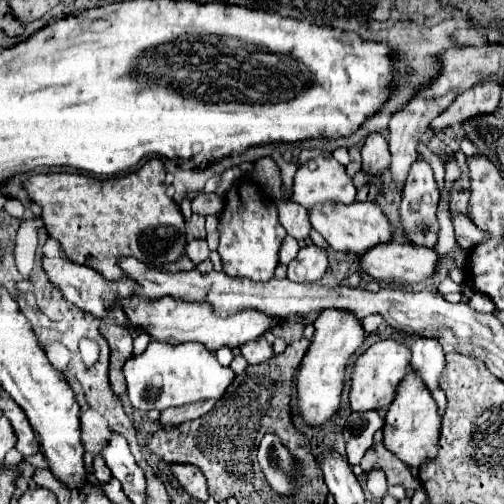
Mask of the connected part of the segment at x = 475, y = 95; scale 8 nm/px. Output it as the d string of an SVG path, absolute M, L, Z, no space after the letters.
M485 80L481 84L475 84L473 88L461 92L461 96L457 96L457 100L453 100L453 104L441 112L429 128L433 130L441 130L453 124L461 124L467 118L475 116L475 114L491 114L497 112L499 102L501 102L501 90L503 84L495 82L495 80Z

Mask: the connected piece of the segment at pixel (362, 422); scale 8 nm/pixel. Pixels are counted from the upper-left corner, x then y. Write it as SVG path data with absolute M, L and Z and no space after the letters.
M377 410L351 412L343 430L347 444L347 460L351 466L361 462L365 450L373 444L373 434L381 428L383 428L383 416Z

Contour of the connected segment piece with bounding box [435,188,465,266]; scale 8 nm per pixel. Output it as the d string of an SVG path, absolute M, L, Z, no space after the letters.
M441 190L441 204L437 210L437 220L439 220L439 240L435 244L437 252L441 258L451 256L457 266L463 266L465 262L465 250L459 250L455 246L455 232L453 232L453 222L451 222L451 212L449 212L449 190Z

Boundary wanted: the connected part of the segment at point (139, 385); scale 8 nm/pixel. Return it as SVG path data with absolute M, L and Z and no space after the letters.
M151 340L143 354L131 356L123 366L123 374L127 380L127 394L131 404L147 412L153 408L165 410L169 406L219 400L235 378L235 372L229 366L219 364L217 356L203 344L165 344L157 340Z

